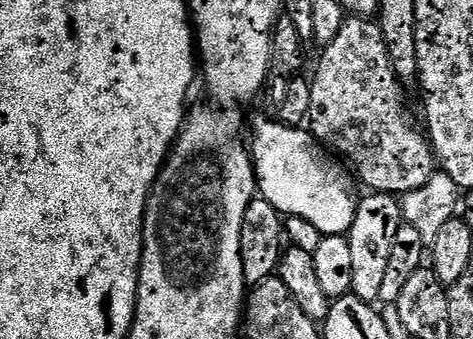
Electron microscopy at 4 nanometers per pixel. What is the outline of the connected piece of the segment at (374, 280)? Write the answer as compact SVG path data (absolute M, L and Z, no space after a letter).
M384 193L366 194L366 199L356 207L347 227L347 238L351 247L353 282L352 294L364 302L376 304L377 298L387 287L387 269L391 261L391 245L395 245L395 237L403 226L403 207L392 195Z

